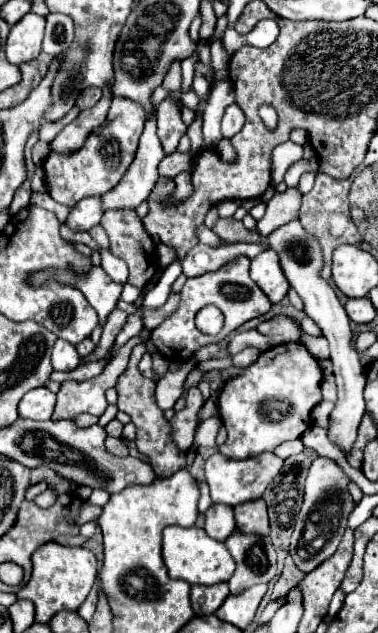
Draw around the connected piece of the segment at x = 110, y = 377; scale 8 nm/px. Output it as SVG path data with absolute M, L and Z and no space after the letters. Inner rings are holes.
M141 332L139 336L131 338L121 350L119 354L105 366L105 370L85 382L77 382L77 380L65 380L61 384L61 390L57 392L57 406L53 412L53 420L59 418L77 418L79 414L87 412L87 414L95 414L101 416L107 408L107 400L105 400L105 390L113 388L117 384L117 378L123 374L123 370L127 368L129 362L129 354L131 348L139 342L149 340L149 332Z

